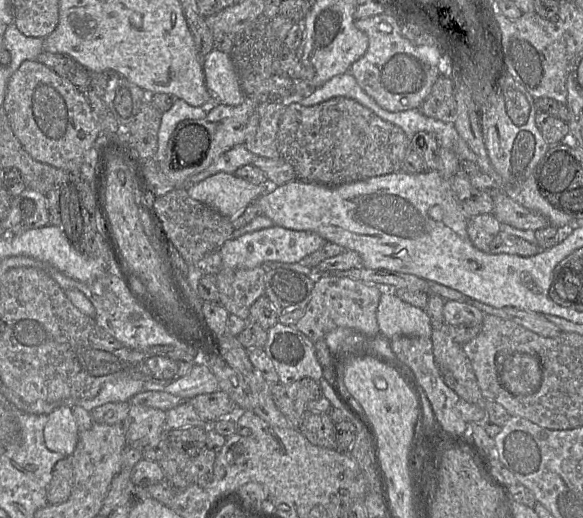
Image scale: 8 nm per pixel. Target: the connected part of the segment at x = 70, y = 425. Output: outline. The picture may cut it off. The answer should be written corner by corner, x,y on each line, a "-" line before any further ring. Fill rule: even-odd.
59,406
49,415
44,426
44,441
50,451
71,456
77,445
79,430
72,408

